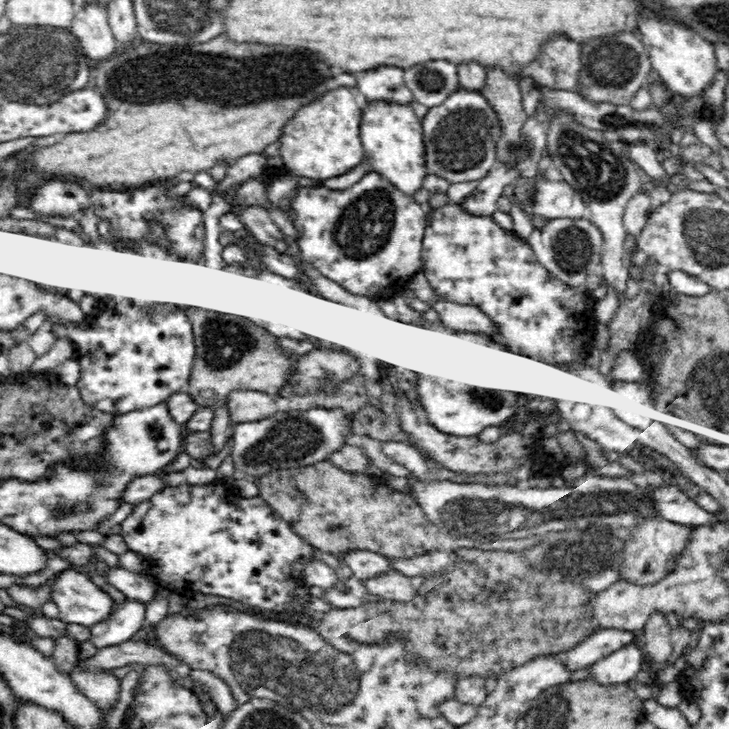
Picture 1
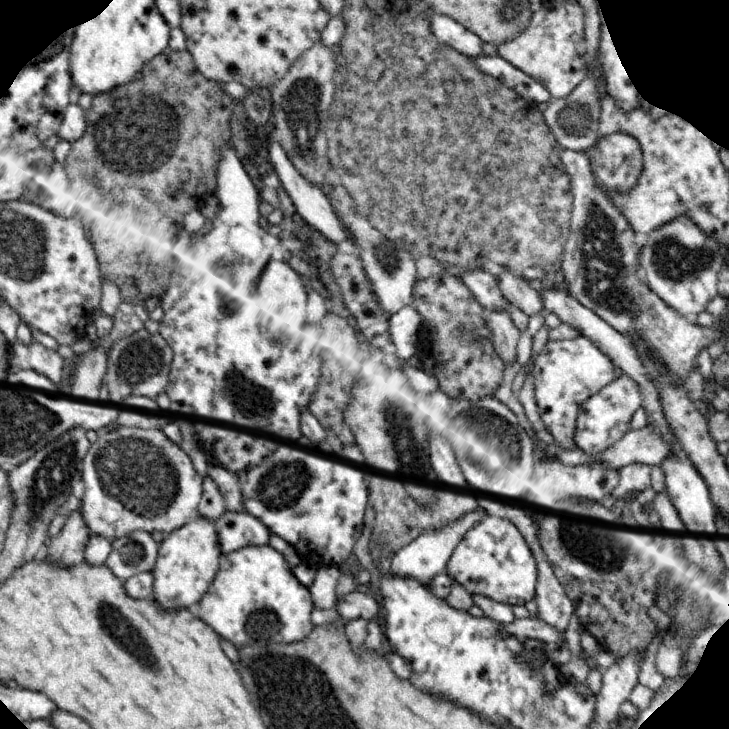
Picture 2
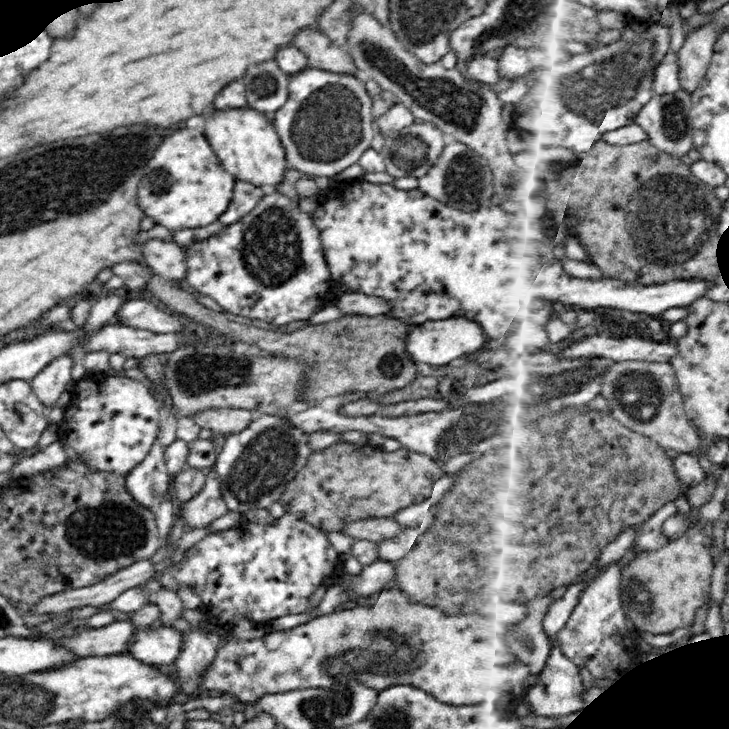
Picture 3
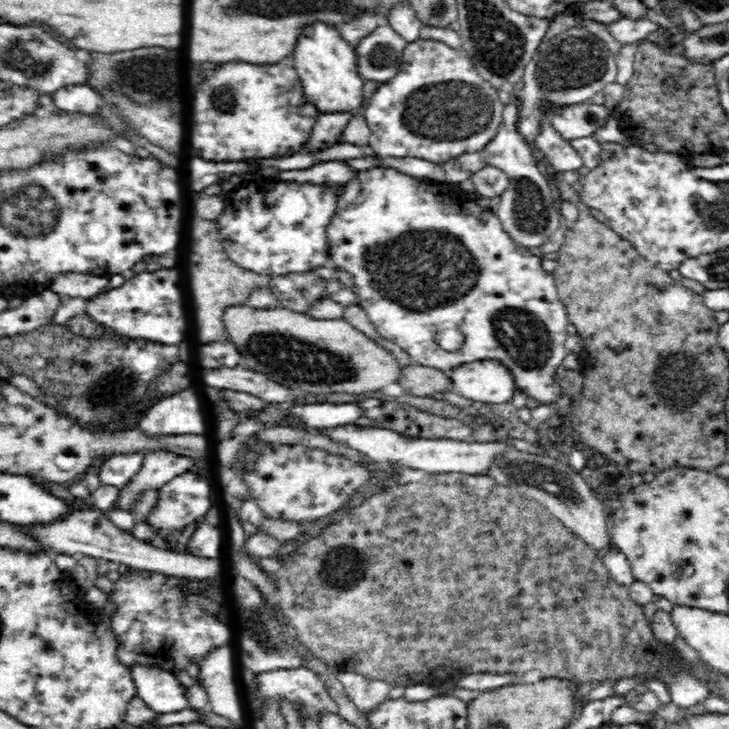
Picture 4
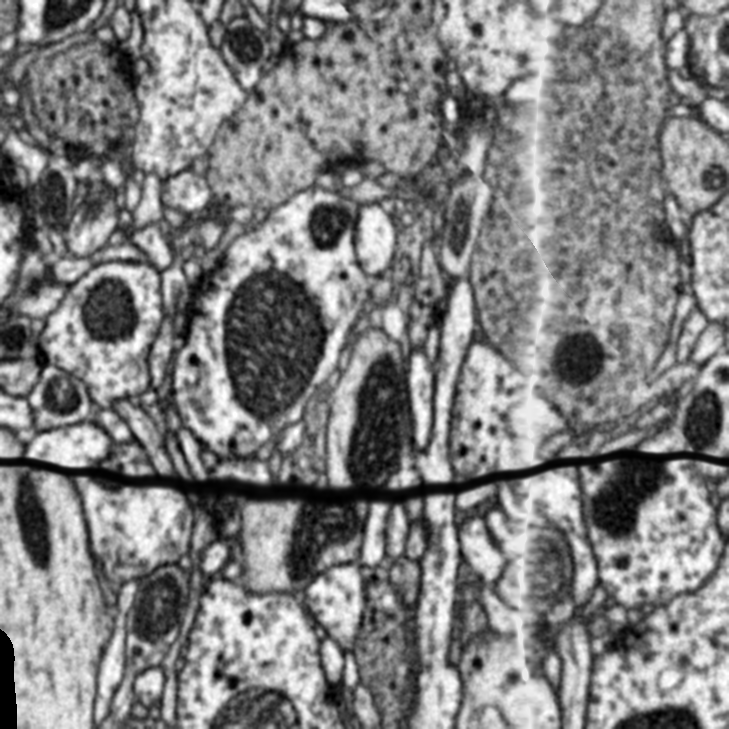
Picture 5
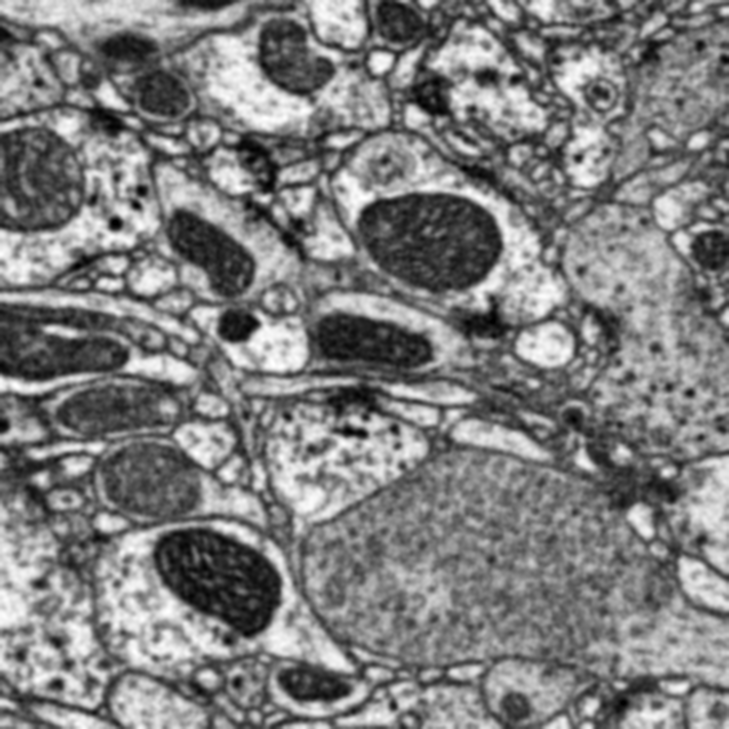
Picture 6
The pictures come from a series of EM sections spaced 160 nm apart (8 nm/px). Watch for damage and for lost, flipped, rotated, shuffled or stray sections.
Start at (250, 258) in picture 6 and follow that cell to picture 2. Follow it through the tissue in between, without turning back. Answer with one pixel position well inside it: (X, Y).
(400, 519)

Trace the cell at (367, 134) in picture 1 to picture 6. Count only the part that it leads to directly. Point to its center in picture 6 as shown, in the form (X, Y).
(336, 2)

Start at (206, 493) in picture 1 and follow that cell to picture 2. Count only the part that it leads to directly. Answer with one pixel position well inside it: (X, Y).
(568, 372)

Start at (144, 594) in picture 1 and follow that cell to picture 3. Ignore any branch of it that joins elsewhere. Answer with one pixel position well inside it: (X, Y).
(161, 645)

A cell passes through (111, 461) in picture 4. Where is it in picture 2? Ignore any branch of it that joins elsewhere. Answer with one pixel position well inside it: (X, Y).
(592, 482)

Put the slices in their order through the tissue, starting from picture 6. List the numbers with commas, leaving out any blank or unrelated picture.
6, 5, 4, 2, 3, 1

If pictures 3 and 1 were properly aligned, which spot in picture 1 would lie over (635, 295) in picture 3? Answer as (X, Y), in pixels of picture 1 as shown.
(670, 449)

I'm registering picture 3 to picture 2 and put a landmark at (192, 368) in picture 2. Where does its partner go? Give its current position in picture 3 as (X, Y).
(437, 221)

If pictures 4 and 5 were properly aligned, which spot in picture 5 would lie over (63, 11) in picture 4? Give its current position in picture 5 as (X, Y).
(52, 719)

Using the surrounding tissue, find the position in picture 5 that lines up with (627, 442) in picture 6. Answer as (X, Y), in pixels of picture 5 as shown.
(441, 108)

